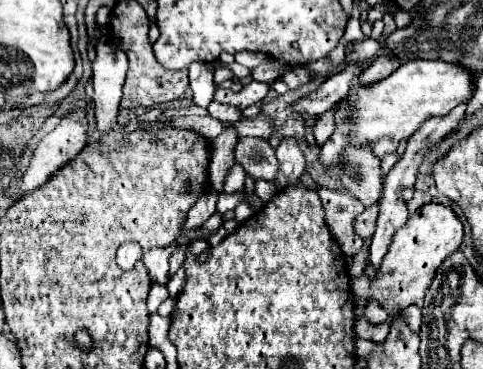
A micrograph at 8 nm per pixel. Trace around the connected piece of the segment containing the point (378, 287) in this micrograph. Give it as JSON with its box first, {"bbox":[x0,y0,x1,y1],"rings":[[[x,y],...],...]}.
{"bbox":[351,204,463,318],"rings":[[[441,204],[421,206],[415,214],[409,216],[407,224],[393,234],[389,252],[385,260],[375,270],[373,278],[369,276],[353,276],[351,292],[357,298],[373,298],[381,304],[391,318],[397,318],[407,306],[423,300],[439,264],[453,254],[463,242],[463,224],[457,220],[451,208]]]}

